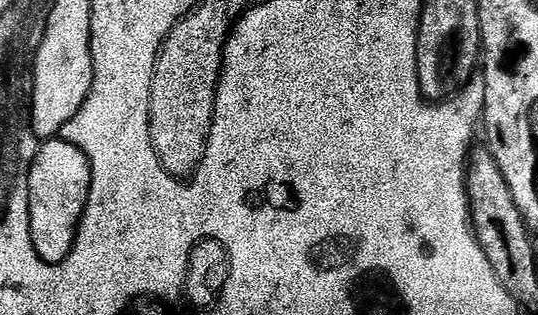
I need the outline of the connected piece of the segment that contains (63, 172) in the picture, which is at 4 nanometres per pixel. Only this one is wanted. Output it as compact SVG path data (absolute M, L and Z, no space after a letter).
M61 137L49 138L50 141L46 140L39 146L37 157L33 161L33 165L29 171L29 195L30 195L30 221L31 221L31 235L33 248L36 249L36 253L41 257L42 261L48 265L58 265L63 262L71 253L71 249L74 246L75 235L79 222L82 220L83 211L86 209L87 199L90 197L91 191L91 179L93 177L93 169L90 165L90 161L87 156L80 151L78 145L71 141L66 141Z

